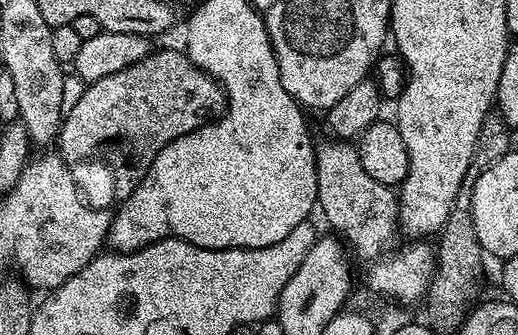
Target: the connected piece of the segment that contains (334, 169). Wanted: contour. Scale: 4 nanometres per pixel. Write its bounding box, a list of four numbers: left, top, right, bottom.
[315,140,396,253]

